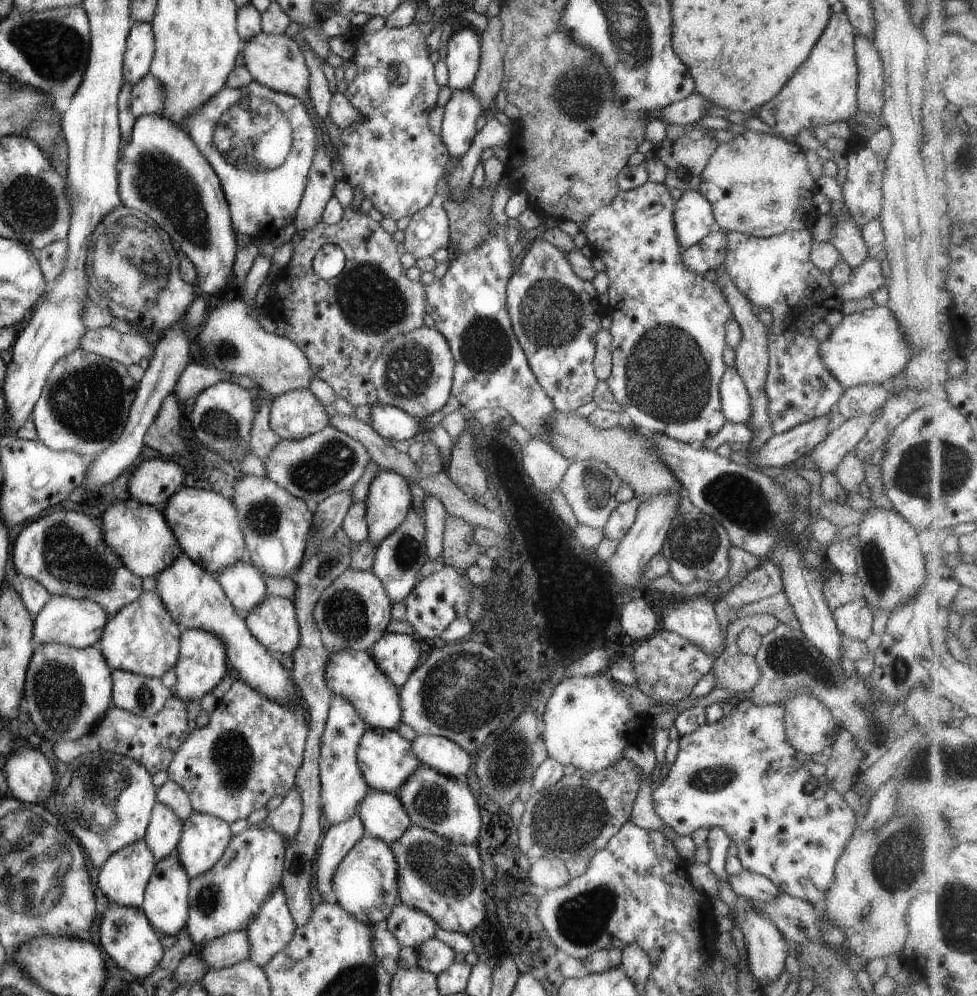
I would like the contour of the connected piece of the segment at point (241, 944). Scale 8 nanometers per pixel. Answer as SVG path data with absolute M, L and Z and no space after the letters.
M239 930L204 942L197 949L207 969L222 970L250 957L250 940L246 930Z

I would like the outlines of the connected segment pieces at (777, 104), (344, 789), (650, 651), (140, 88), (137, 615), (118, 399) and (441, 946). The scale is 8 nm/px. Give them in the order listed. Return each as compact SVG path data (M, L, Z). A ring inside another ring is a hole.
M846 11L832 13L822 36L812 48L810 56L796 68L796 72L792 74L792 78L788 79L784 88L770 102L766 102L761 106L761 111L756 116L767 124L774 134L778 134L790 144L797 144L798 134L804 128L810 130L818 125L824 126L828 123L850 120L859 108L857 105L858 66L856 66L854 40L856 40L855 28L852 26Z
M340 694L332 695L328 720L321 738L320 750L322 752L320 752L319 760L320 804L322 814L330 826L350 820L357 813L357 807L370 789L358 768L356 758L360 738L367 728L366 722L346 698L342 698Z
M666 629L658 630L636 645L633 659L634 673L640 692L656 702L669 703L686 698L704 674L711 672L714 658L702 652L694 642Z
M148 73L136 82L131 94L131 110L135 118L161 113L166 106L166 94L162 84Z
M143 591L140 598L126 604L114 616L109 617L98 647L112 669L161 678L176 666L182 633L158 593Z
M76 348L74 352L58 359L46 378L41 397L30 418L36 427L37 439L55 451L74 450L86 456L96 456L122 434L137 388L138 383L130 377L128 367L124 364Z
M435 936L422 942L417 951L419 952L417 966L435 975L446 970L456 958L454 950Z

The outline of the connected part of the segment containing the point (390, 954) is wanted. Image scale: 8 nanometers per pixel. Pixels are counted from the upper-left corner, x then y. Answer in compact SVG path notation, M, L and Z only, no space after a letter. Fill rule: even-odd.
M380 921L372 925L372 948L374 948L375 957L380 964L393 975L398 968L398 958L403 949L393 932L388 930L386 921Z

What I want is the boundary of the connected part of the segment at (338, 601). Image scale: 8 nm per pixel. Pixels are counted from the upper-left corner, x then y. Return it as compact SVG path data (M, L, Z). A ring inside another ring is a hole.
M346 569L322 591L313 616L323 644L331 654L340 650L370 651L392 620L392 603L382 581L372 572Z

